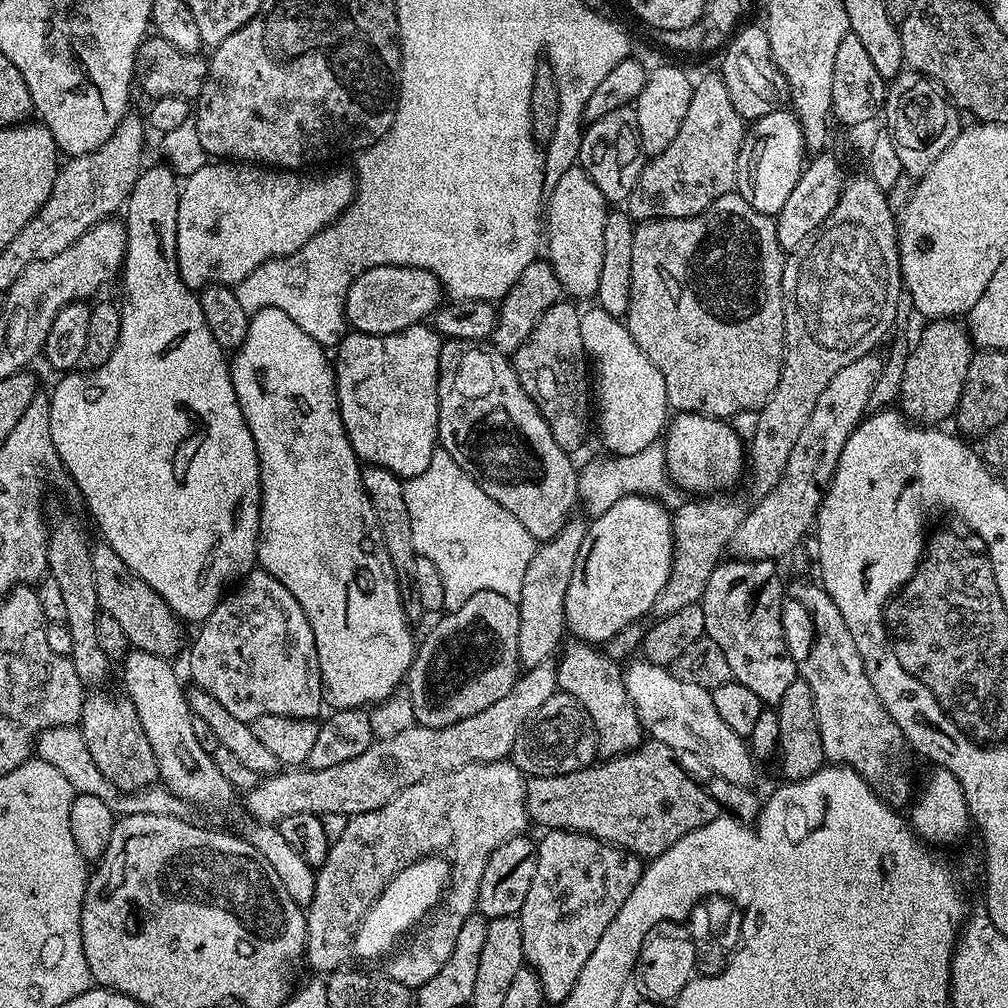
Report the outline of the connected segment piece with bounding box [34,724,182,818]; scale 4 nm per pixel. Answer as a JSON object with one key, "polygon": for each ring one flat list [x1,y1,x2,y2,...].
{"polygon":[[67,724,57,728,47,728,40,733,35,747,39,759,45,760,50,766,62,770,77,793,85,792,102,798,112,805,112,811,117,817,123,818,134,814,162,814,163,816,180,816,181,797,167,786,153,786,134,792,122,792,104,776,103,770,96,764,96,756,86,746,86,738,79,727]]}

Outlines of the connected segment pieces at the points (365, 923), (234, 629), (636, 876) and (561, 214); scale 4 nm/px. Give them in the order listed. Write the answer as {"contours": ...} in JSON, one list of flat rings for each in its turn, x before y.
{"contours":[[[436,854,401,869,379,897,376,913,378,912,380,918,372,921,374,917,366,915,359,925,352,941,353,955,364,960,378,960,386,955,404,932,413,931,427,919,426,914,437,902,439,905,452,879,451,861]],[[253,570,243,577,242,585,244,588,237,587,236,593,225,595,217,604,207,620,203,621,200,634,192,646,192,653,188,656,188,668,192,671,194,679,198,680,217,700,221,707,227,709,232,716,245,722,254,722,263,716,298,716,307,720,319,717,320,699,323,701,326,696,325,689,322,687,322,669,320,667,320,653,316,650,316,631,312,629,312,619,308,617,303,605,300,604,298,597,283,583,277,576,263,570]],[[553,828,543,835,544,841,538,844,538,871,518,915,524,927,527,963,540,975,545,1001,549,1005,560,1006,571,995,586,962,590,962,590,956,602,942,602,936,632,891,640,885,646,868,641,857,635,853,585,832]],[[577,166,566,170,564,176,555,181,556,189,550,192,550,208,552,204,552,237,547,237,546,253,552,268,559,277,561,287,574,296,592,296,595,297,600,290,600,279,602,278,602,268,604,266,604,255,607,252,606,232,608,215,610,213,609,201,604,199,602,190,592,177,588,175,583,167]]]}

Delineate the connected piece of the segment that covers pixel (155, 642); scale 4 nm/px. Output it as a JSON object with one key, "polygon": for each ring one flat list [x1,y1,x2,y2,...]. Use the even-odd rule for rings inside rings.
{"polygon":[[107,542,91,549,92,570,96,577,96,603,109,617,120,624,129,645,133,649,154,652,165,658,173,658,184,644,184,628,181,617,167,604,137,572,132,572]]}

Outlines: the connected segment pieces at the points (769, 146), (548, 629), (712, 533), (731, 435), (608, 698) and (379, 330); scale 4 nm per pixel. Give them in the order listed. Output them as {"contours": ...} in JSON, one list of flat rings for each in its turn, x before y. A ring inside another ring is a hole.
{"contours":[[[781,110,766,114,762,119,755,121,756,136,760,141,756,144,756,157,752,160,752,205,762,214,775,217,777,212,786,206,786,200,794,191,794,186,800,180,800,174,806,167,804,152,804,131,800,119,795,111]],[[577,518,573,519,571,524,567,525,555,539,539,545,536,557,532,559,528,567,523,589,518,596,520,605,520,661,525,669,547,665,549,663,548,659,555,654,556,647,558,647,558,652,561,645,565,643,566,621,564,615,567,610,567,600,574,587,574,581,577,579,578,569,582,564,582,553,585,551,586,537,589,532,589,525,587,528,582,521,577,520]],[[696,498,693,504,684,504,677,512,674,512,674,565,673,575,669,579,668,587,660,592,656,599,654,609,657,617,668,616,671,612,676,612,682,606,695,604,701,599,708,585,710,574,716,569,716,565,721,563,720,556,725,551,729,551,732,540,735,539,737,532,743,527,746,519,746,508,743,508,736,500,712,500,716,498]],[[681,412,671,417,666,428,666,468,677,482,692,494,712,494,715,488,728,488,740,476,746,452,740,449,741,435,727,419,703,416,701,412]],[[572,642,563,649,564,658,558,667,557,680,561,693,578,698,590,714,596,727,598,744,608,754,628,753,635,749,636,722,634,701,628,693,628,682,621,665,608,655,607,651,587,642],[568,648,568,649,567,649],[633,714,633,717,632,717]],[[399,264,378,266,364,272,353,285,346,301,346,316,352,319,351,327,355,331,371,336,389,336,427,321,427,316,437,311,440,289,441,282,429,269,402,268]]]}

